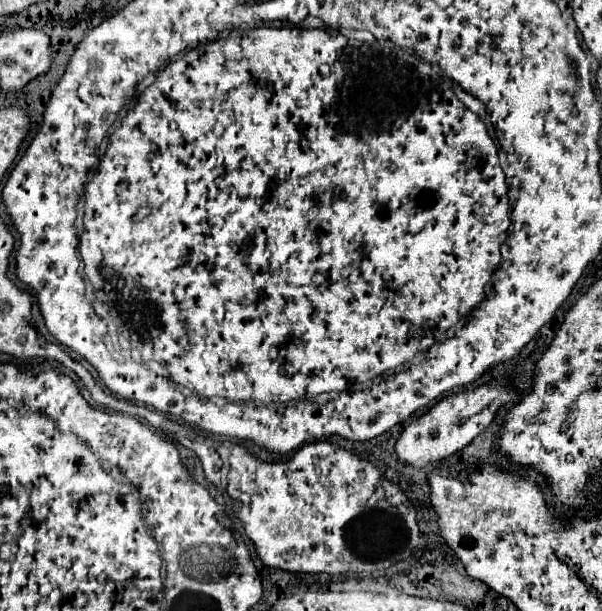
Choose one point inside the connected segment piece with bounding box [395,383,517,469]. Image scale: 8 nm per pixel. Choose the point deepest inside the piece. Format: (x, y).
(447, 427)

